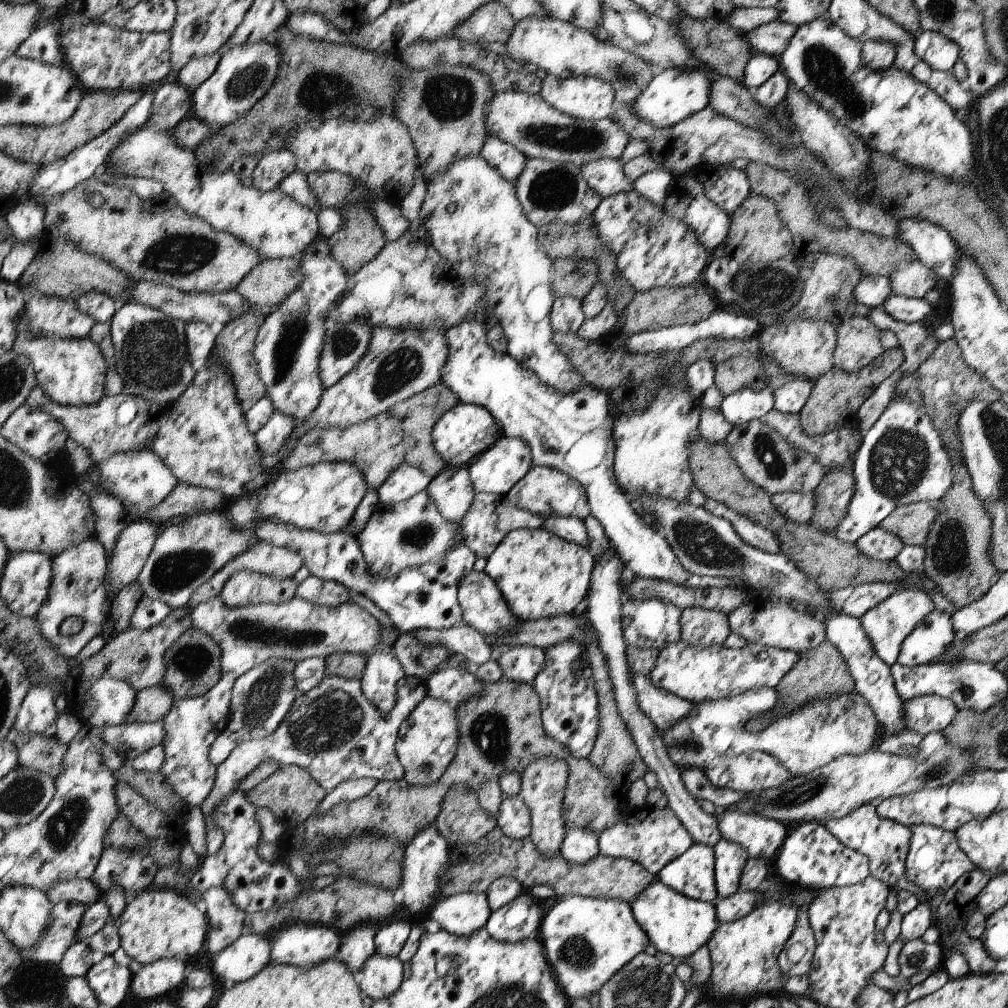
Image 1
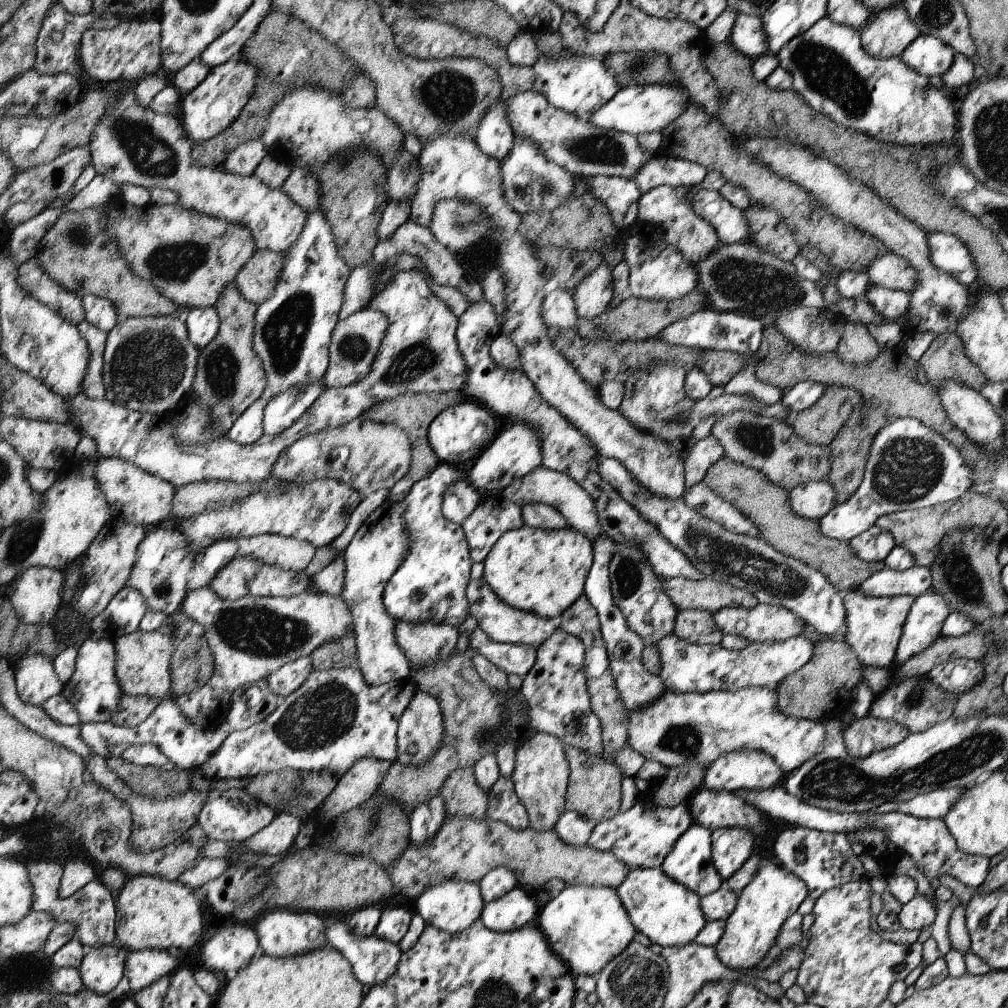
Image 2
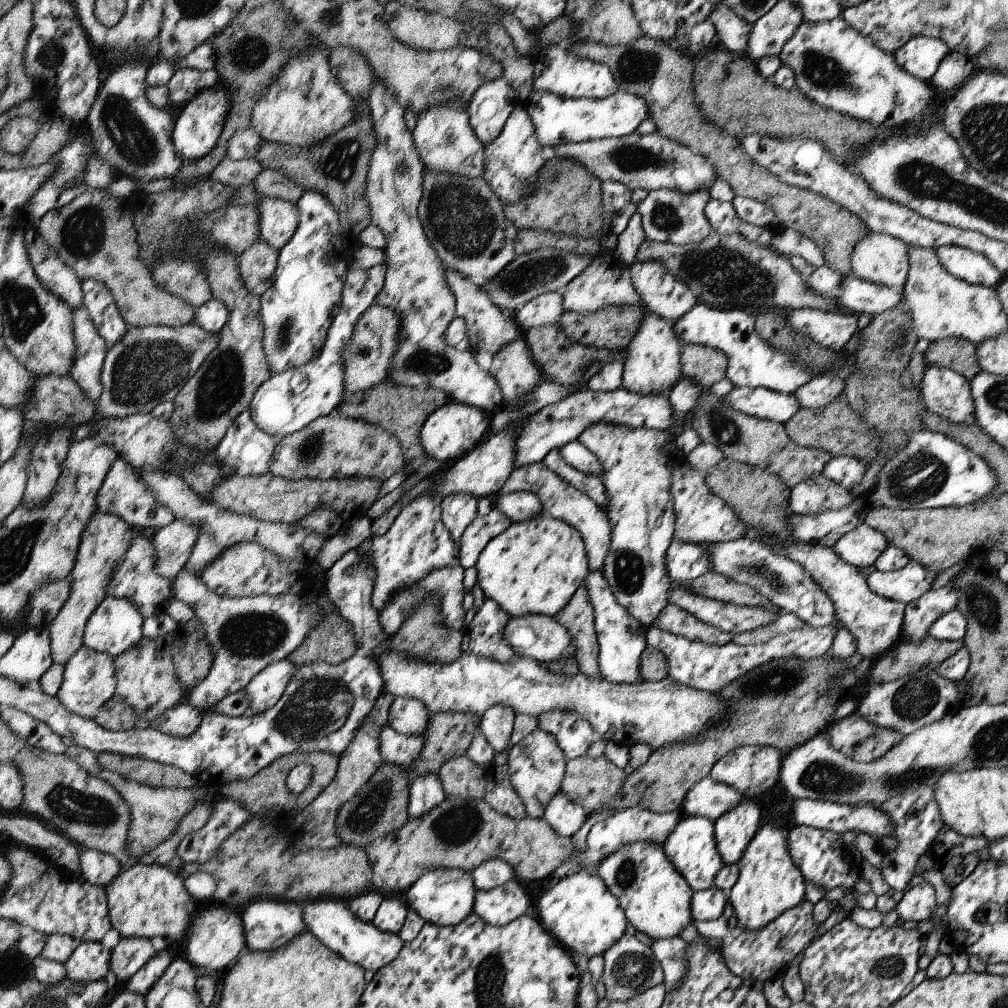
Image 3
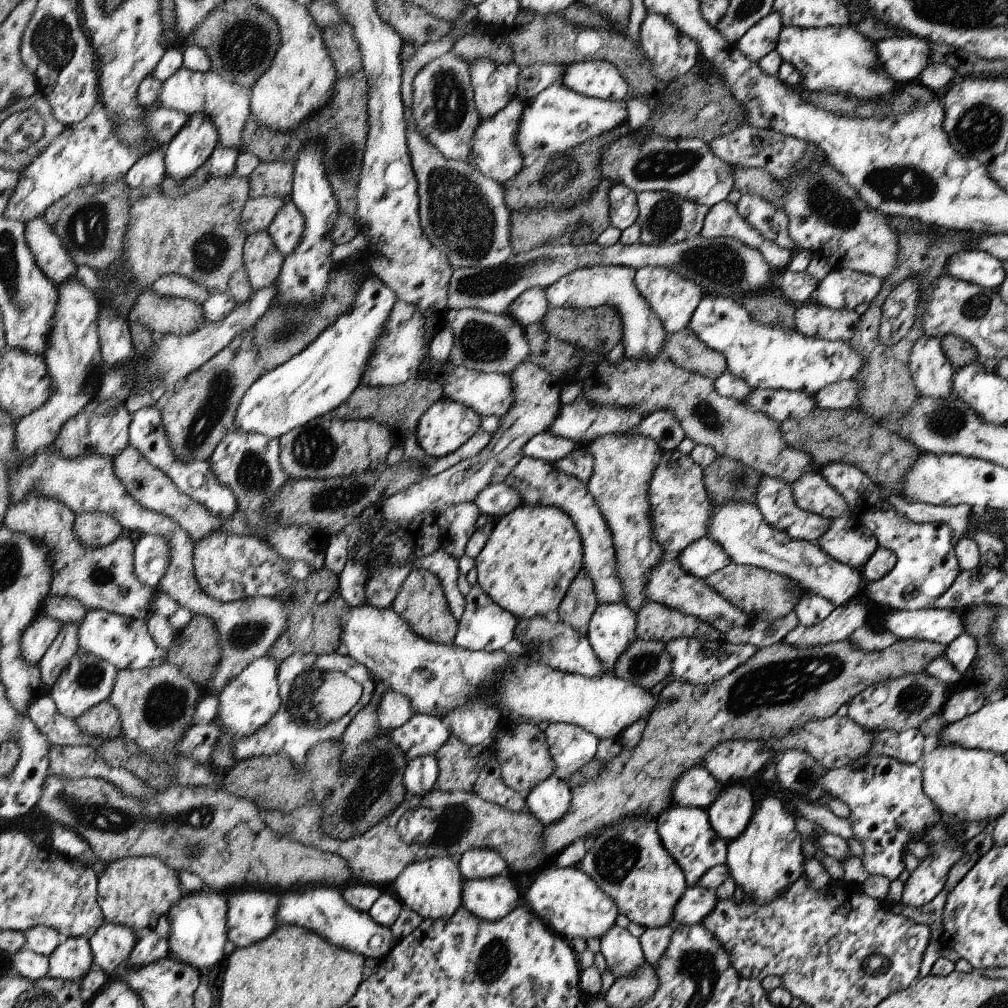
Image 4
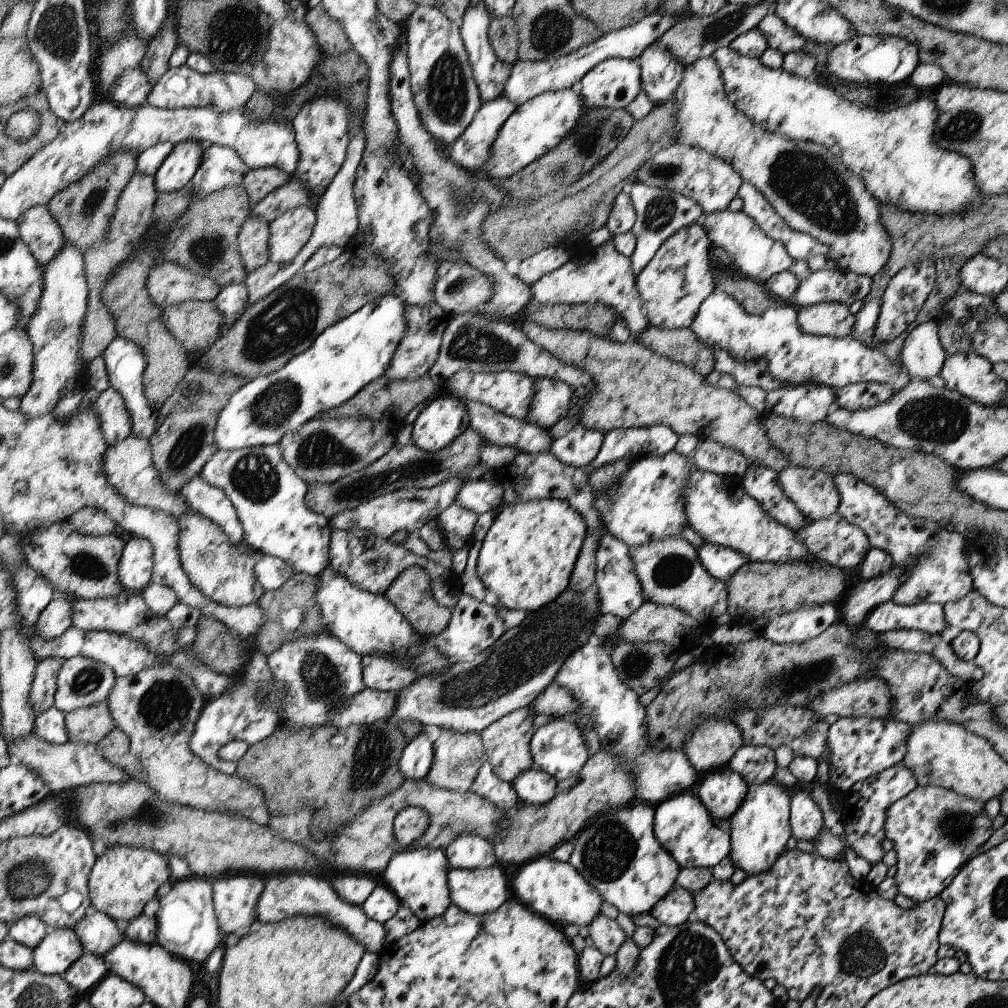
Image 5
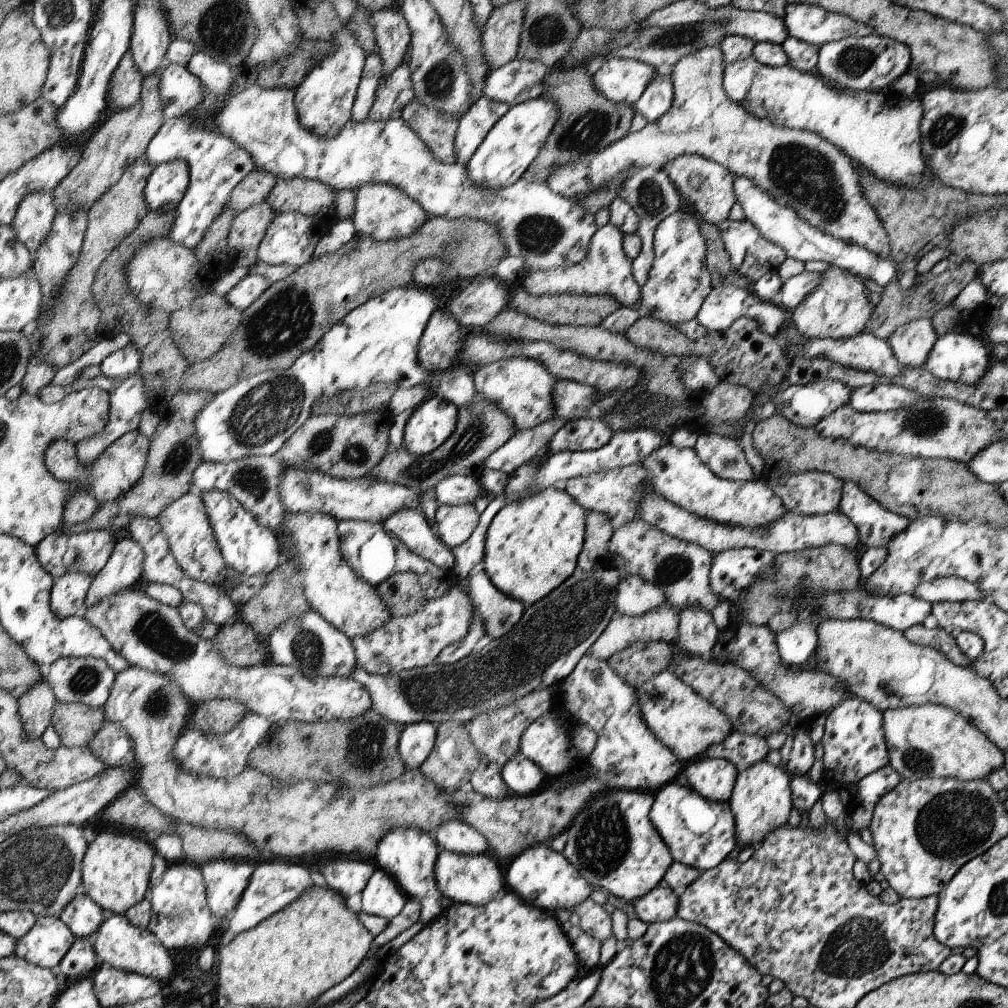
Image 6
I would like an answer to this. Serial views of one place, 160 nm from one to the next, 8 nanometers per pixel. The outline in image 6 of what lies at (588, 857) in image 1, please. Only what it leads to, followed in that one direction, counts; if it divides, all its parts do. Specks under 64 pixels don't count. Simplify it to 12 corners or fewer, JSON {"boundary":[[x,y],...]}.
{"boundary":[[521,751],[502,766],[508,788],[537,793],[549,780]]}

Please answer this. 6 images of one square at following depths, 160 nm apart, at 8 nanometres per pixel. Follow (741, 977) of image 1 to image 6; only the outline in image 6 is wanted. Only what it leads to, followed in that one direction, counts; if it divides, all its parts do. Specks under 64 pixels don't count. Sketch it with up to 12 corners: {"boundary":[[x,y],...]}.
{"boundary":[[758,760],[738,772],[729,804],[737,846],[788,824],[792,776]]}

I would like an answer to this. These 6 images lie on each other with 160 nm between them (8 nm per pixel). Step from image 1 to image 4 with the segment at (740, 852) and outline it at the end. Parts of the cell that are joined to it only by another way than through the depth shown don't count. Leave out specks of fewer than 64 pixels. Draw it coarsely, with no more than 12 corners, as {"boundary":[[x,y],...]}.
{"boundary":[[745,784],[724,786],[708,810],[727,844],[755,813]]}

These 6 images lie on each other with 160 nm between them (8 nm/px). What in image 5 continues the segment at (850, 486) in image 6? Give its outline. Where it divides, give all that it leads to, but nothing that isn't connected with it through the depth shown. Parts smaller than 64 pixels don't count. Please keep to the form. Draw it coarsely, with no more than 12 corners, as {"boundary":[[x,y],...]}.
{"boundary":[[841,472],[837,513],[910,569],[899,605],[973,589],[966,540]]}

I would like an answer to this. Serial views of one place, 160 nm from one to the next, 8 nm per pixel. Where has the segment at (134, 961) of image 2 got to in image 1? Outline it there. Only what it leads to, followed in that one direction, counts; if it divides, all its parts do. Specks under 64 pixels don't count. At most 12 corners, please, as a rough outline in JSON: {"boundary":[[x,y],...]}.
{"boundary":[[178,959],[144,965],[132,992],[148,1002],[184,985],[186,963]]}

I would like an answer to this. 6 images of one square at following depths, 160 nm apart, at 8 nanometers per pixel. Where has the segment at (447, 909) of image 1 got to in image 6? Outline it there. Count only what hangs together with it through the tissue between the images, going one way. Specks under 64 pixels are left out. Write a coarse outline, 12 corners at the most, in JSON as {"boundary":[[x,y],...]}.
{"boundary":[[394,828],[372,860],[437,920],[440,855],[433,834]]}

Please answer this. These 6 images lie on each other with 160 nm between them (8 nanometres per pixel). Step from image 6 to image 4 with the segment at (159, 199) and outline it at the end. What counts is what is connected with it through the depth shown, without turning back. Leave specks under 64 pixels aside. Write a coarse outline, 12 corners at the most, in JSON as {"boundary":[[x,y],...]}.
{"boundary":[[189,115],[167,144],[165,171],[181,182],[209,160],[219,132]]}

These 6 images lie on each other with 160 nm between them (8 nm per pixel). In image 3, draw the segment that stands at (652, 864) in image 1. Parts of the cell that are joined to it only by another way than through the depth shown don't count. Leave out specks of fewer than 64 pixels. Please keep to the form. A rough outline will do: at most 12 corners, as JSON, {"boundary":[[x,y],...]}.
{"boundary":[[626,809],[596,822],[587,850],[608,855],[624,844],[664,845],[682,816]]}

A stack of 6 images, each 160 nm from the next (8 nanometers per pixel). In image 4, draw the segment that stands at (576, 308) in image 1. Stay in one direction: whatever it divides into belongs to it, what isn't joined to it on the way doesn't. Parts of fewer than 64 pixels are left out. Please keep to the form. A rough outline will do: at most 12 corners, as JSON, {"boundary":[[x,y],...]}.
{"boundary":[[543,288],[523,292],[509,314],[524,328],[550,308]]}

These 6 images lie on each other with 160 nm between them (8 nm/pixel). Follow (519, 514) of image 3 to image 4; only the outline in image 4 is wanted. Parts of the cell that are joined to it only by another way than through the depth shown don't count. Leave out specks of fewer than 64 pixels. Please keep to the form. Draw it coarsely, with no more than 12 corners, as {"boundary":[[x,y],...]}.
{"boundary":[[504,482],[486,487],[474,502],[496,521],[522,505]]}

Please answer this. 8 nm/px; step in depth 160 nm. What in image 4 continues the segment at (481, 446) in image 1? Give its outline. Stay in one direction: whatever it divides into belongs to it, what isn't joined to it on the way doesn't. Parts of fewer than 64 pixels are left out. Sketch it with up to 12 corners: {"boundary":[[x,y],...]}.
{"boundary":[[445,397],[415,435],[426,454],[457,451],[481,428],[475,409]]}

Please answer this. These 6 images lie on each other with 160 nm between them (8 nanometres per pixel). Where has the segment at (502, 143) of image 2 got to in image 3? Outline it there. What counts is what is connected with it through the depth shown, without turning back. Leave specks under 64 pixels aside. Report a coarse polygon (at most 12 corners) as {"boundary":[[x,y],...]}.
{"boundary":[[501,78],[482,84],[468,104],[482,145],[500,136],[519,102]]}

